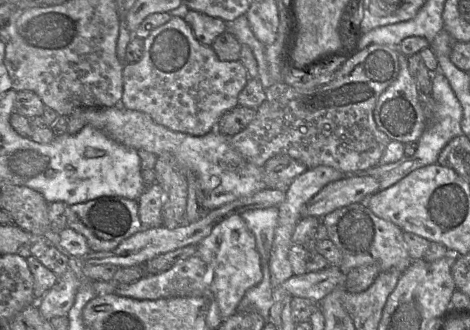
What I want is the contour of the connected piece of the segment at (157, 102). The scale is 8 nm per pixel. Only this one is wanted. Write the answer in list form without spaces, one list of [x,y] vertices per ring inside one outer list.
[[[178,16],[154,29],[144,40],[141,59],[123,66],[123,95],[120,106],[148,114],[157,124],[171,131],[204,136],[215,130],[219,118],[238,105],[238,95],[249,76],[240,60],[221,61],[211,46],[201,44],[190,25]]]

